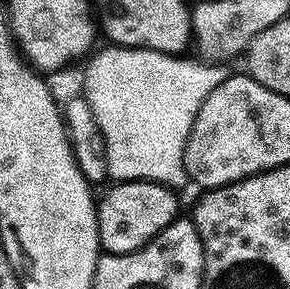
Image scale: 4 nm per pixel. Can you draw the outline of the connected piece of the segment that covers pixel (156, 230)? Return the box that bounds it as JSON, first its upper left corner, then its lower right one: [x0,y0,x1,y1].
[97,183,181,255]

